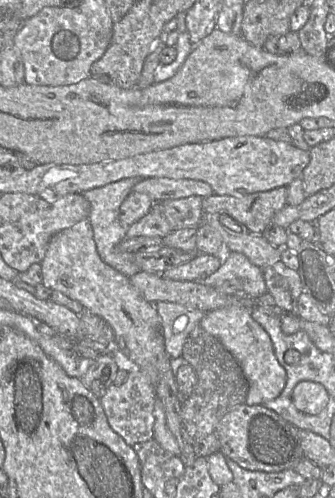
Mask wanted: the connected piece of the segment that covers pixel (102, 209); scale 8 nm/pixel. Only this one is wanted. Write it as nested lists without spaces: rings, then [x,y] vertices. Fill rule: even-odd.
[[[126,178],[82,193],[90,203],[88,219],[93,229],[93,239],[100,258],[107,265],[128,278],[140,272],[140,268],[134,261],[134,253],[122,252],[118,249],[118,245],[126,237],[127,231],[127,228],[120,223],[119,209],[122,202],[132,192],[134,185],[139,180],[137,178]]]

